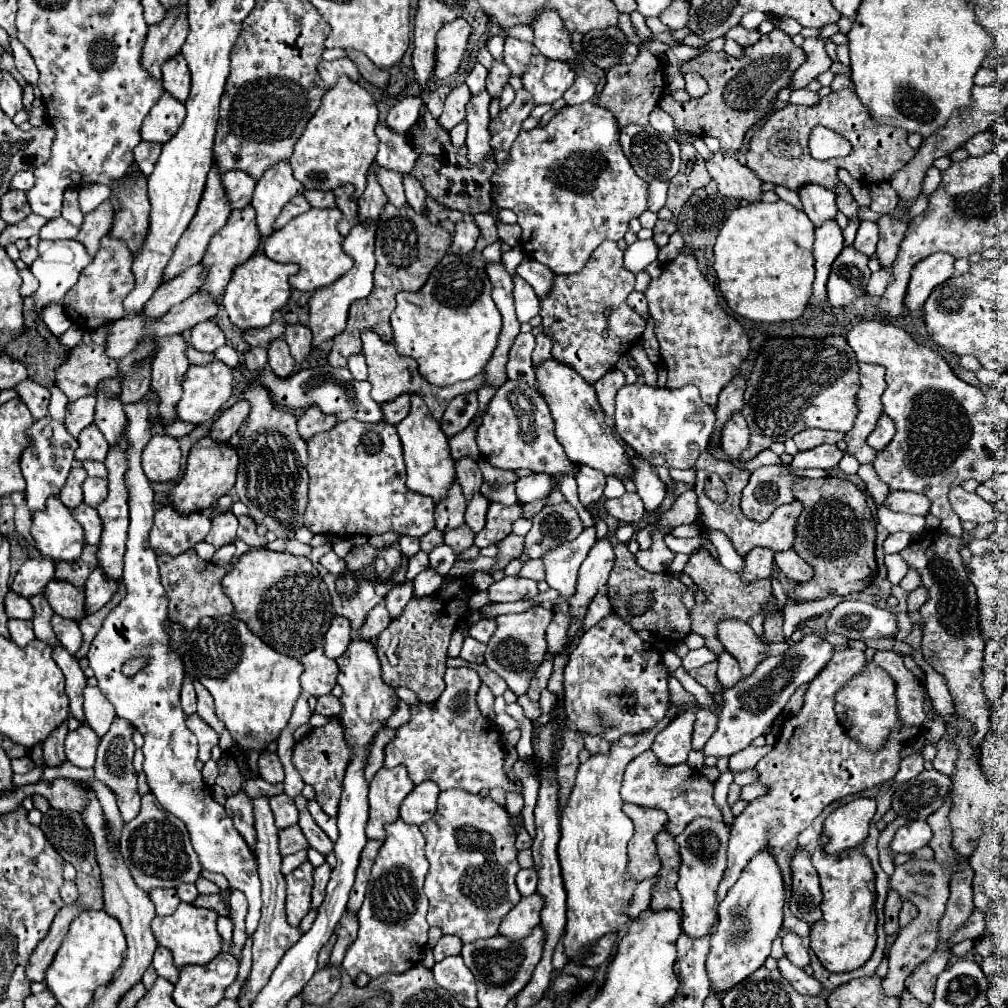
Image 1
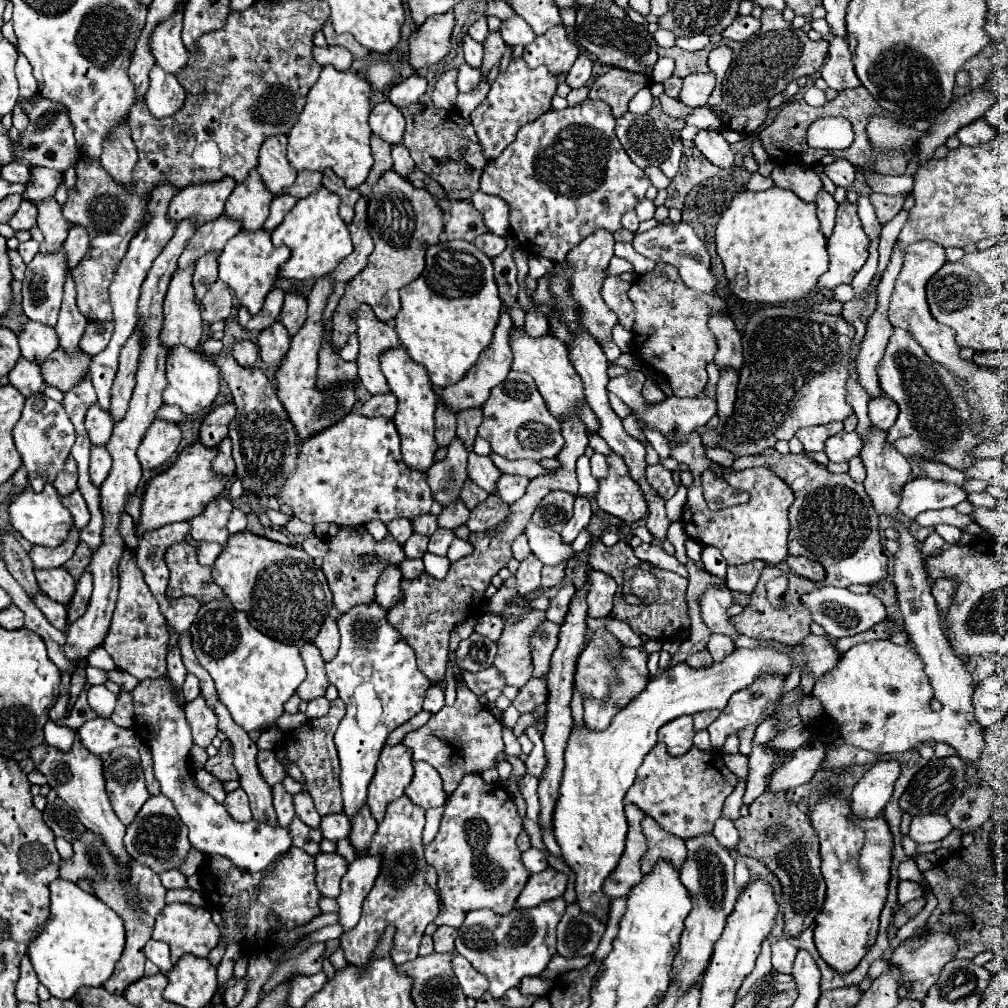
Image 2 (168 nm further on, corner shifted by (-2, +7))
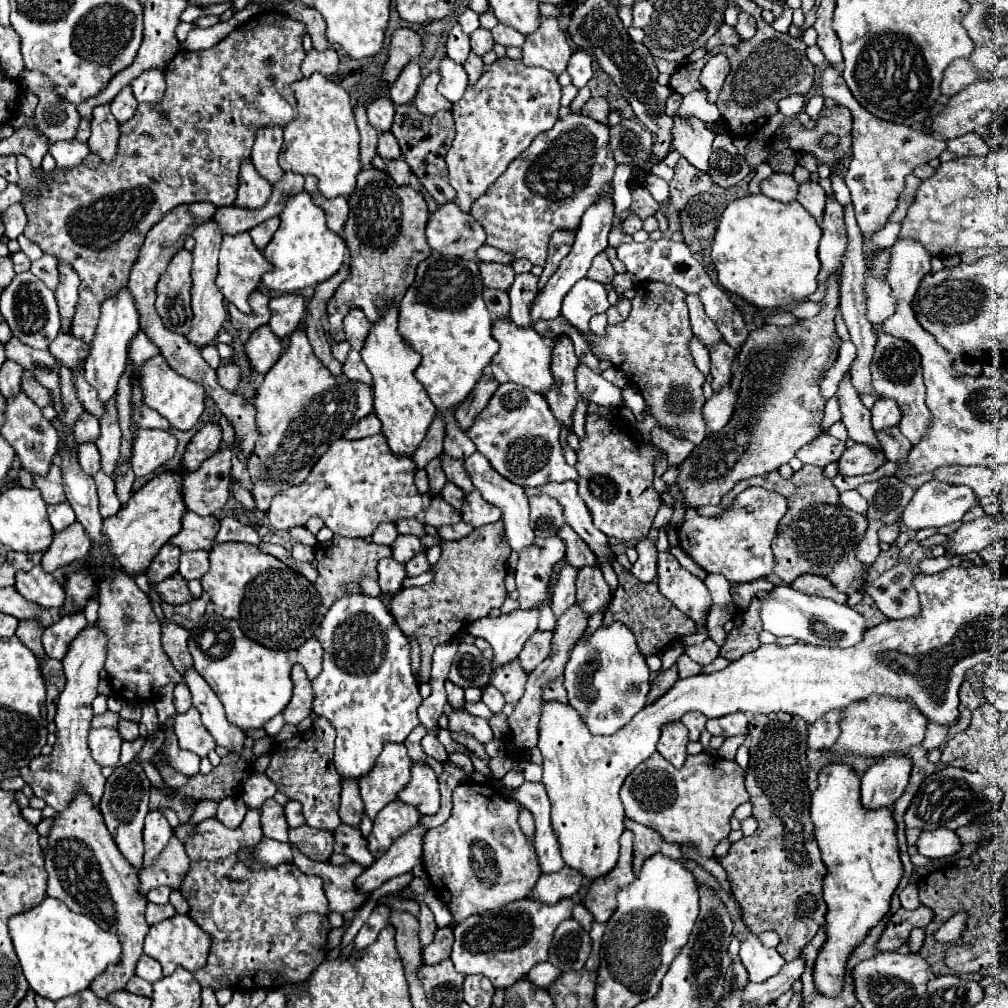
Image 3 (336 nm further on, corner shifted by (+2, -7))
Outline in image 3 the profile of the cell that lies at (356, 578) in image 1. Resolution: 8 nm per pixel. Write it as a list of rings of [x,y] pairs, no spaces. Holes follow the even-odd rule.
[[[334,536],[328,542],[316,544],[314,554],[316,554],[316,570],[318,570],[318,578],[316,578],[314,586],[316,586],[316,590],[318,590],[326,608],[330,608],[338,598],[350,596],[346,592],[346,584],[358,584],[362,594],[366,594],[366,596],[380,596],[376,564],[378,564],[380,558],[392,556],[390,546],[372,544],[372,542],[366,542],[366,540],[360,540],[360,538],[354,540],[354,538]]]

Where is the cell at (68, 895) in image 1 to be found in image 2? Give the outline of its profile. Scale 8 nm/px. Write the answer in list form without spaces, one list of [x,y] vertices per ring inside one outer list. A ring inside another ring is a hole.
[[[56,878],[50,882],[50,918],[30,942],[28,956],[48,992],[68,1000],[74,998],[78,988],[102,986],[112,976],[124,950],[124,934],[124,922],[114,910],[76,884]]]

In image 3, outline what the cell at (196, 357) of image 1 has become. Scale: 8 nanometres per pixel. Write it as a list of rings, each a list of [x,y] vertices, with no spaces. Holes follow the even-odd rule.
[[[214,344],[204,346],[200,352],[202,352],[202,358],[204,358],[212,368],[218,368],[218,366],[222,364],[222,358],[220,358],[220,354],[218,354],[218,350],[216,350]]]

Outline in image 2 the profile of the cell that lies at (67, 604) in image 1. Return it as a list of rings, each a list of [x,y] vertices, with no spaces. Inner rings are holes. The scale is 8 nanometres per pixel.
[[[50,568],[50,570],[34,570],[40,590],[56,602],[68,604],[74,594],[74,578],[66,572],[66,568]]]

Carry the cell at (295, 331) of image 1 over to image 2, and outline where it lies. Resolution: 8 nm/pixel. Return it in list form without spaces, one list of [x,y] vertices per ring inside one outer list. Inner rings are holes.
[[[286,292],[284,296],[284,306],[280,312],[280,322],[288,328],[290,336],[294,336],[298,332],[298,328],[304,324],[306,320],[306,300],[300,294],[294,292]]]

